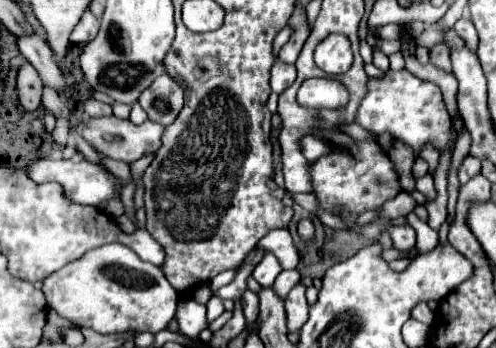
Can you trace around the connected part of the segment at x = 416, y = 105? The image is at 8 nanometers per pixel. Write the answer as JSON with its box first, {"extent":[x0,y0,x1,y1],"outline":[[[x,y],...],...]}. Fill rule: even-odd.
{"extent":[356,68,454,156],"outline":[[[406,68],[400,72],[388,70],[380,78],[368,78],[366,94],[358,106],[356,122],[376,134],[388,132],[392,140],[398,140],[414,150],[420,156],[424,144],[432,144],[438,152],[446,152],[454,148],[452,138],[452,122],[442,100],[442,92],[436,84],[426,82],[410,74]]]}

